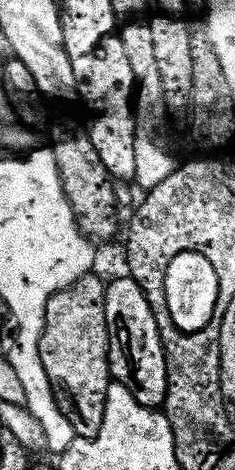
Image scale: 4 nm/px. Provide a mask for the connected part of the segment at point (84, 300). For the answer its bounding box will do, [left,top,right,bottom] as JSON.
[39,273,113,439]

